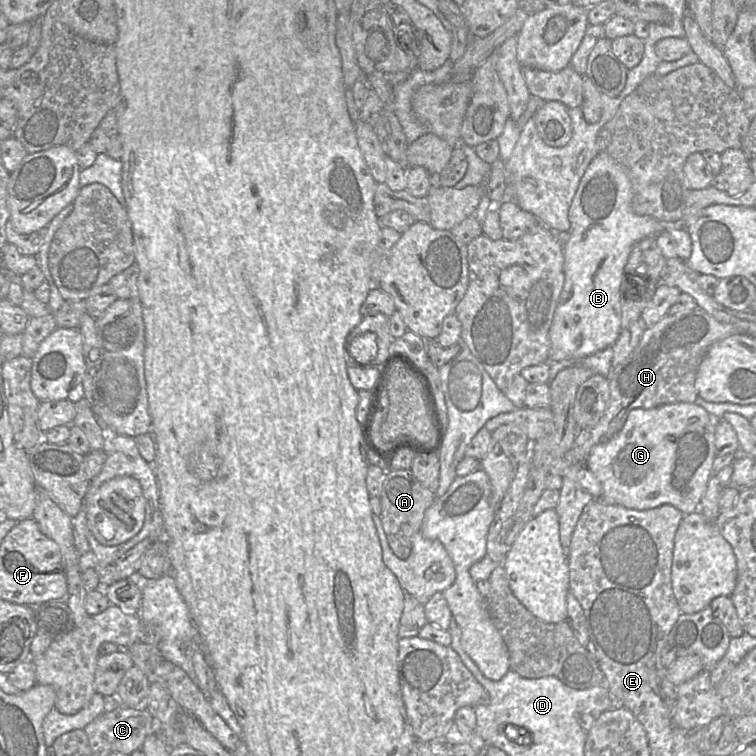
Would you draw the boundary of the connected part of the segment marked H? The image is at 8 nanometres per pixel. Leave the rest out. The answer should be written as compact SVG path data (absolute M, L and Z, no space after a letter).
M697 306L687 312L666 315L655 324L645 327L632 353L621 364L612 367L607 377L610 397L603 416L595 426L580 429L572 448L563 456L572 466L563 476L560 498L555 510L559 519L560 542L567 550L567 555L581 513L584 507L594 500L594 497L576 482L577 473L582 466L585 466L593 447L617 434L623 428L632 409L650 409L677 402L695 402L698 397L695 388L696 373L708 349L715 342L737 333L741 332L733 325L718 321Z

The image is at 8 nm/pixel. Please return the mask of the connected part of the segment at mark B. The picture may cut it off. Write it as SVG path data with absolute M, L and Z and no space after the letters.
M598 152L582 176L568 212L569 239L563 246L564 285L549 330L548 362L581 361L616 342L622 330L620 286L629 254L637 242L668 231L676 241L677 257L684 262L690 258L692 241L688 231L678 223L638 215L632 208L632 199L633 189L627 170L606 152Z

